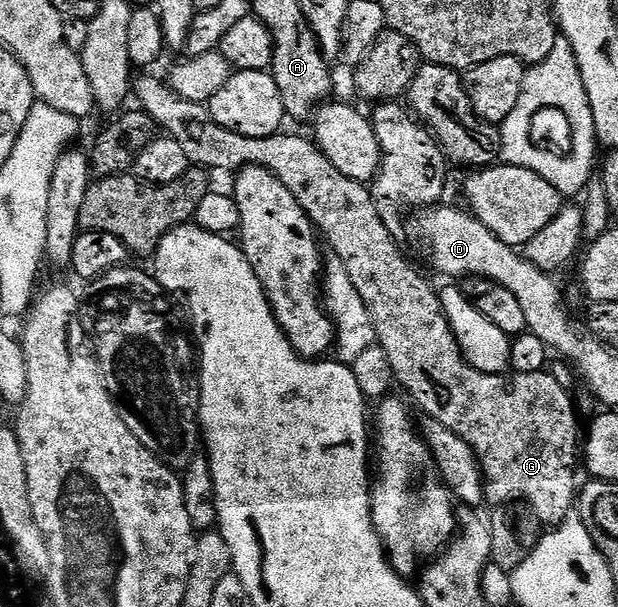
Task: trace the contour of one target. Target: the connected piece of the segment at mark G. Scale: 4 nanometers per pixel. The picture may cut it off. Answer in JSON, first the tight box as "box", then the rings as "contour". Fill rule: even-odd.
{"box":[134,73,581,525],"contour":[[[143,73],[140,79],[138,76],[134,80],[134,98],[139,98],[138,106],[153,119],[156,128],[185,149],[188,164],[212,172],[230,173],[237,173],[243,167],[267,167],[281,181],[281,185],[285,185],[285,189],[297,197],[297,205],[301,205],[325,243],[327,238],[331,246],[330,254],[345,265],[349,281],[353,281],[357,293],[361,293],[361,301],[365,301],[375,326],[377,346],[385,349],[389,365],[393,365],[396,384],[408,391],[406,394],[410,402],[416,408],[419,406],[423,415],[441,421],[445,429],[453,429],[453,433],[469,441],[473,453],[477,453],[483,470],[483,484],[487,486],[486,502],[502,505],[516,502],[522,497],[527,506],[535,510],[540,524],[558,525],[566,521],[577,507],[575,458],[578,460],[581,455],[581,431],[579,435],[575,403],[570,393],[551,376],[552,372],[490,375],[473,369],[457,345],[453,329],[443,312],[439,291],[431,288],[430,281],[403,256],[399,248],[400,240],[389,233],[385,221],[381,221],[381,213],[377,213],[377,205],[373,205],[368,184],[345,177],[345,173],[335,168],[333,161],[329,161],[329,157],[325,157],[325,153],[321,153],[319,146],[310,138],[302,139],[299,135],[286,133],[245,137],[241,133],[233,133],[233,129],[217,125],[204,104],[182,99],[164,80],[162,83],[151,74],[155,73]]]}

